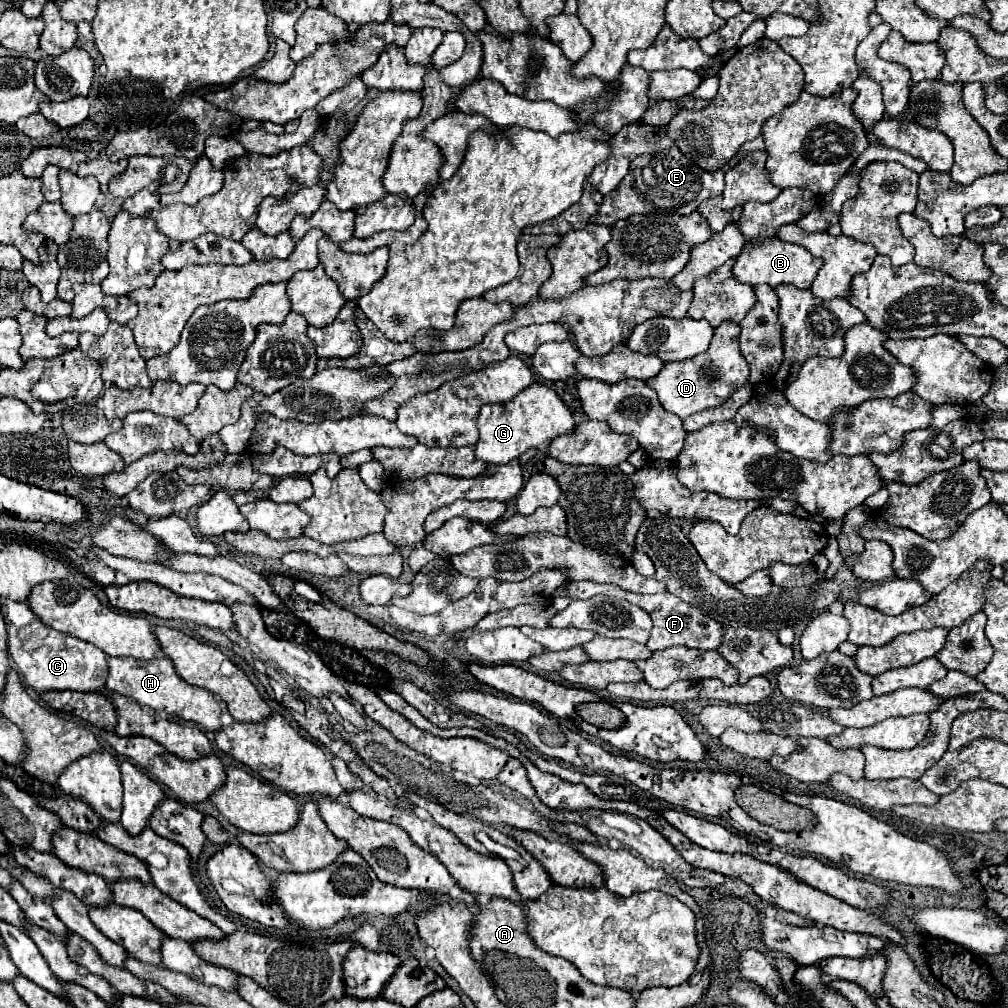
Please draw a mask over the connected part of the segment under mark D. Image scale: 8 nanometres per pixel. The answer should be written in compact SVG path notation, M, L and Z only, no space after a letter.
M725 320L721 326L715 328L715 334L707 352L691 360L667 362L655 378L647 380L649 388L657 392L659 402L667 412L677 414L679 418L687 418L695 412L717 408L735 392L735 388L747 384L749 368L739 350L739 330L741 328L737 322Z

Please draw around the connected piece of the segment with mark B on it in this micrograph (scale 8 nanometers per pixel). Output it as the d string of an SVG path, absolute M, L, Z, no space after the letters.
M769 238L761 246L745 246L745 250L737 256L737 262L733 266L733 274L739 282L747 282L751 286L769 284L771 288L779 284L793 284L797 288L811 288L819 268L823 266L823 258L813 256L807 248L791 242L783 242L779 238Z

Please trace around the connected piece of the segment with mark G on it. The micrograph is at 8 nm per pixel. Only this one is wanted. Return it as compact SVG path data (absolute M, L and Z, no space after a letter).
M533 384L509 402L485 404L481 408L477 426L479 442L475 444L475 454L491 464L507 464L529 448L541 448L557 436L571 434L575 430L575 420L563 400L555 394L555 390L543 384Z

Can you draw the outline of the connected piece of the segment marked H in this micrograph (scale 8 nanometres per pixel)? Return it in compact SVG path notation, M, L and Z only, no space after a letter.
M157 656L151 660L133 660L133 658L109 658L109 676L105 680L105 688L119 692L139 704L149 706L155 712L167 712L171 716L179 716L187 722L195 722L205 730L219 730L221 722L221 708L215 700L215 696L203 688L197 686L189 686L187 682L183 682L179 678L179 674L175 672L173 664L169 658L165 656Z

